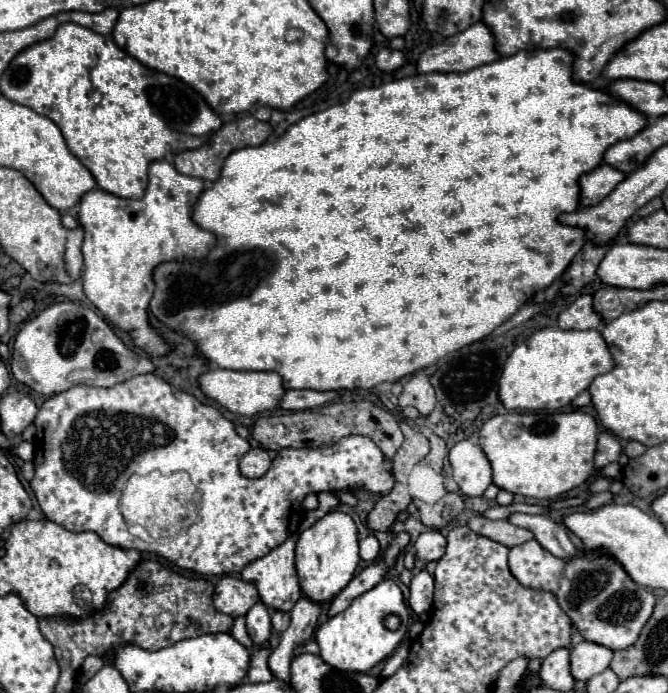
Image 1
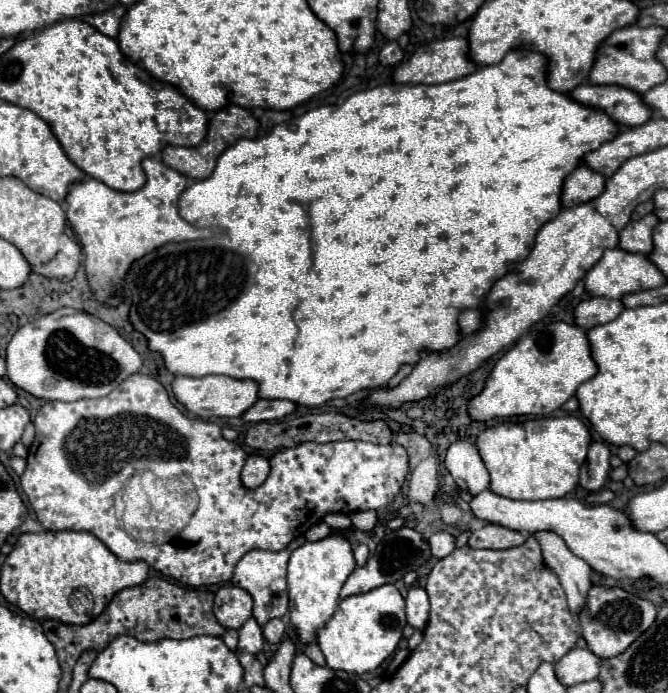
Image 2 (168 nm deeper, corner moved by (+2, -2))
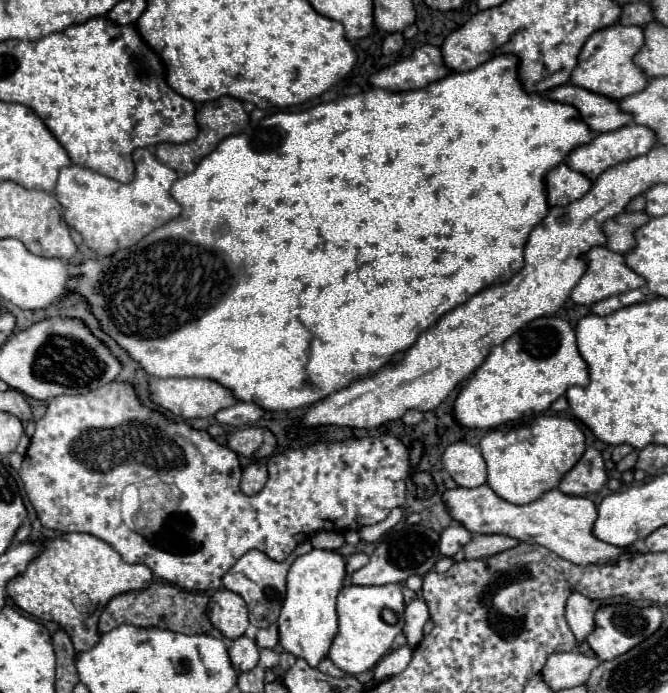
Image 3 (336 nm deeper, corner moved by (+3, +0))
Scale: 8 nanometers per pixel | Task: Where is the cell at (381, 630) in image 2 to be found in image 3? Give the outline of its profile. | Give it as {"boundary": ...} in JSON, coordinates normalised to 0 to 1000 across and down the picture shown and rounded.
{"boundary":[[[516,844],[504,861],[504,885],[507,885],[507,913],[499,922],[493,937],[493,951],[516,971],[534,974],[558,965],[573,945],[585,937],[588,922],[603,908],[603,882],[606,867],[600,856],[600,844],[570,844],[570,847],[546,847],[546,844]]]}

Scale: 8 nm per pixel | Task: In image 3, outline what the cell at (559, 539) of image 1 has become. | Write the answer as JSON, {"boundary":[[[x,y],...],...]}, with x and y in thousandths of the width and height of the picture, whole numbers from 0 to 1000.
{"boundary":[[[855,856],[849,867],[849,896],[864,922],[864,931],[870,931],[879,922],[879,916],[891,908],[894,879],[897,879],[894,867],[885,867],[867,856]]]}

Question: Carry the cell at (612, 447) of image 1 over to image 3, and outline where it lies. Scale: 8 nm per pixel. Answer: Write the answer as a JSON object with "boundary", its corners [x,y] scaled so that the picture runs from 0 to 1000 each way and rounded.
{"boundary":[[[879,645],[867,668],[840,691],[834,706],[849,714],[876,714],[897,709],[906,697],[909,697],[909,683],[903,659],[894,648]]]}

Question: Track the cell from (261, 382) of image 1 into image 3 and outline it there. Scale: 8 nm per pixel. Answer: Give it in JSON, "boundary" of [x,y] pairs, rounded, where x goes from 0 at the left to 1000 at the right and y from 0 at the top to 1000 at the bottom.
{"boundary":[[[223,547],[223,573],[229,582],[241,584],[244,590],[256,593],[262,602],[271,602],[271,605],[316,602],[328,590],[346,587],[355,582],[355,576],[343,561],[313,547]]]}

